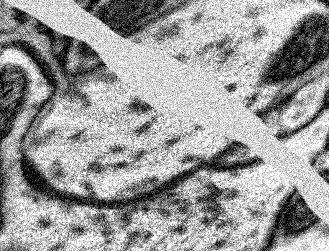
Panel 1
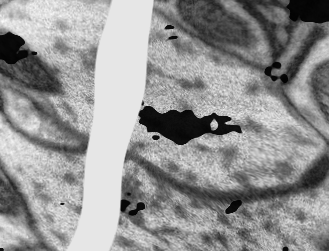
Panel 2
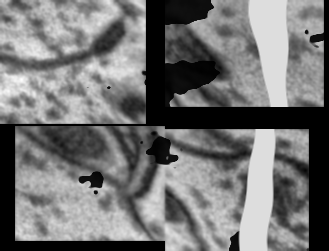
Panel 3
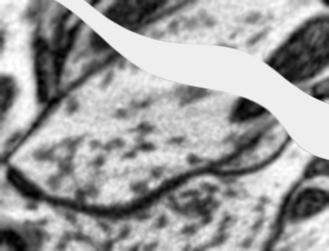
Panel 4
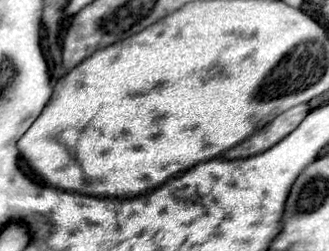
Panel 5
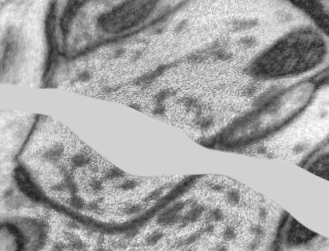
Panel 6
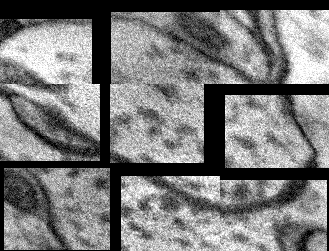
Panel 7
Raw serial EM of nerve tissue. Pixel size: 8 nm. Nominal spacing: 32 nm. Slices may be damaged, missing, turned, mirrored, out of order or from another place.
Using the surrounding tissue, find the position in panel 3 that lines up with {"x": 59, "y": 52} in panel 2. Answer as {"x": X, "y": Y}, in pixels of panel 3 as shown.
{"x": 222, "y": 36}

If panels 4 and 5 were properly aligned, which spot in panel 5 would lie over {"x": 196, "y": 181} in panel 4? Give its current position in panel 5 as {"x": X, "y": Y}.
{"x": 203, "y": 170}

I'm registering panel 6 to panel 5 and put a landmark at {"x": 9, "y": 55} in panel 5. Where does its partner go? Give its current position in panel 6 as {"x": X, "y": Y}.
{"x": 16, "y": 27}

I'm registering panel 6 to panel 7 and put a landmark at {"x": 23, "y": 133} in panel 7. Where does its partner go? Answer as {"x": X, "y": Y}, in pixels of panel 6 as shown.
{"x": 305, "y": 117}

